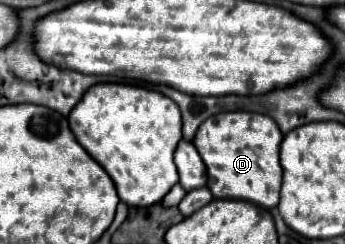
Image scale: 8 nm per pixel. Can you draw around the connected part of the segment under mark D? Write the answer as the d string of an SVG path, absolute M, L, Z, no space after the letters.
M221 112L205 120L195 134L195 148L207 166L207 188L215 198L247 200L263 208L273 208L279 202L281 166L279 144L283 134L275 120L257 112Z

